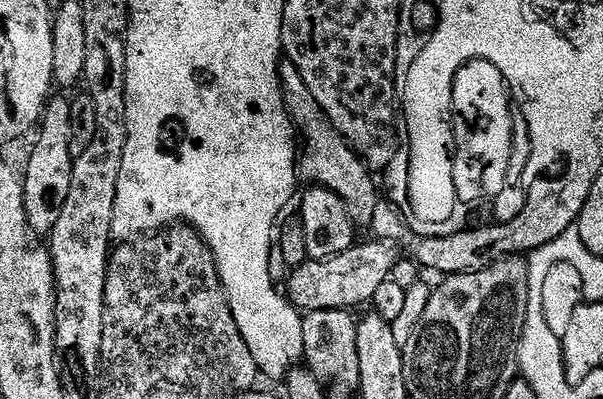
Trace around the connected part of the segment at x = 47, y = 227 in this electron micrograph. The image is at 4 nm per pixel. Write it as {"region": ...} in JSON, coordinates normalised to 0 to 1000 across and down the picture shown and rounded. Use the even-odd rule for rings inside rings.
{"region":[[[95,243],[78,261],[66,321],[61,326],[65,333],[56,353],[56,376],[43,404],[43,434],[40,431],[36,444],[40,514],[50,579],[56,589],[81,589],[90,576],[106,529],[106,499],[113,499],[113,476],[119,471],[119,419],[124,398],[116,383],[119,278],[111,246]]]}

